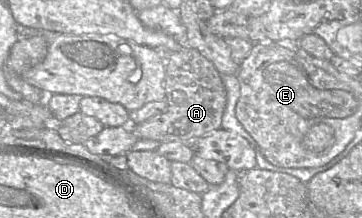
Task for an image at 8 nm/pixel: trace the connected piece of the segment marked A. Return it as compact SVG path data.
M184 45L178 51L166 55L165 91L167 109L140 124L132 124L132 131L138 139L155 141L179 141L191 144L209 132L221 127L226 107L227 93L222 75L198 50Z

